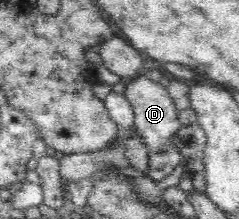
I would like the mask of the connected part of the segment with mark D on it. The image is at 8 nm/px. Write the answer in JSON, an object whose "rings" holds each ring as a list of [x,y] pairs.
{"rings":[[[142,72],[131,78],[130,83],[125,87],[123,95],[129,100],[134,109],[134,125],[143,141],[149,147],[149,160],[151,177],[155,182],[167,179],[168,175],[173,173],[174,169],[182,161],[182,156],[168,143],[172,134],[180,127],[177,118],[176,105],[169,95],[166,83],[164,81],[154,81],[149,79]]]}

